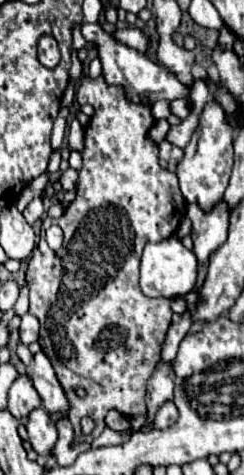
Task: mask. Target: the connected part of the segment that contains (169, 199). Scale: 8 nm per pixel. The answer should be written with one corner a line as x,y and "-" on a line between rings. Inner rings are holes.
84,76
78,86
76,100
78,104
92,104
96,110
86,126
76,200
60,218
48,218
44,222
44,226
58,224
64,230
64,244
58,250
50,250
44,232
40,234
40,242
26,266
26,284
30,292
28,312
40,320
38,342
68,394
68,420
76,430
74,442
80,442
80,420
84,416
94,420
94,430
102,430
104,416
110,410
118,410
130,418
146,414
146,382
160,360
160,344
164,342
170,326
172,310
168,298
148,298
142,294
138,286
140,256
144,244
166,240
176,232
184,218
186,200
180,194
176,174
160,166
158,146
148,136
148,130
154,124
150,114
152,104
128,102
124,90
108,86
102,76
94,80
-
76,388
82,388
84,396
78,396

